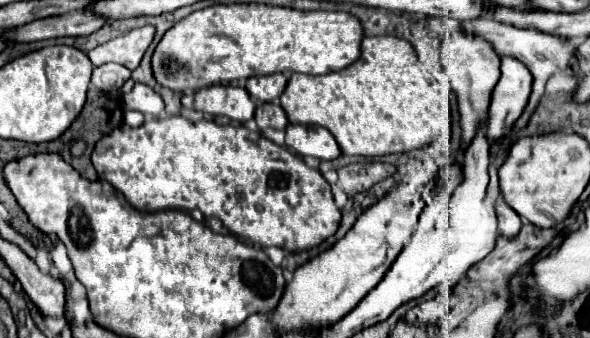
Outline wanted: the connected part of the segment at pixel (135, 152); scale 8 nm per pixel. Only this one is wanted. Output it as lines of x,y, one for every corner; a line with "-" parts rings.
182,116
146,120
140,128
122,126
96,144
92,164
100,180
110,182
134,208
144,212
168,208
186,212
200,210
206,218
218,218
234,236
248,238
252,244
264,248
272,263
278,266
290,252
316,248
334,236
342,220
342,210
334,202
330,184
318,170
306,166
300,156
264,138
262,132
252,132
244,126
220,126
214,120
192,124

